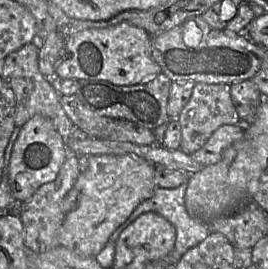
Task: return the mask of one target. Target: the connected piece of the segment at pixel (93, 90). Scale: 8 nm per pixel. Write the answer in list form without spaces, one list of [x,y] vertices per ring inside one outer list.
[[[164,74],[137,85],[117,86],[107,81],[80,81],[76,94],[86,108],[97,115],[112,119],[124,119],[139,126],[154,130],[170,120],[167,112],[172,81]]]

